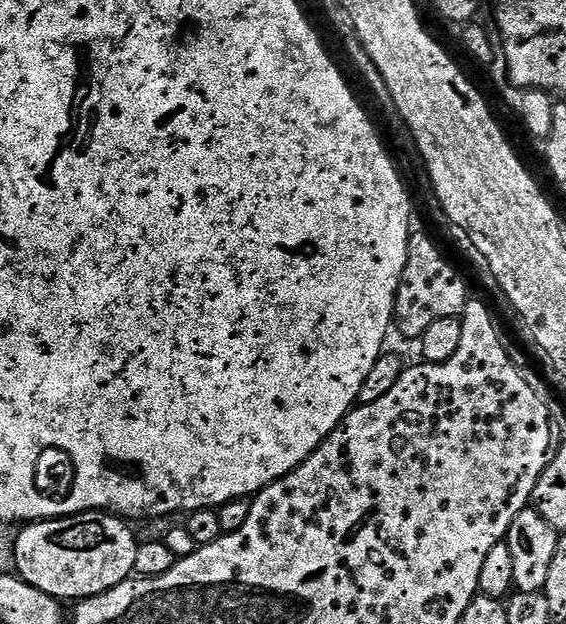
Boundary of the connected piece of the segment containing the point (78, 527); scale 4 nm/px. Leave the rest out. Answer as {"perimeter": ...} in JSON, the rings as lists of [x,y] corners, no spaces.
{"perimeter":[[[104,511],[75,513],[26,524],[22,528],[25,530],[16,534],[16,572],[31,587],[62,603],[103,595],[134,576],[139,541],[125,525],[128,524],[122,518]]]}

